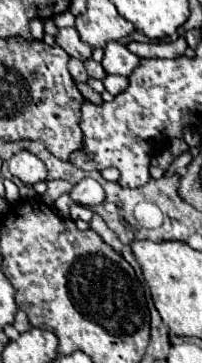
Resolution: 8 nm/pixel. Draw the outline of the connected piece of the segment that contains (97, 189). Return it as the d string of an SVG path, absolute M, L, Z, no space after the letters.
M83 179L83 181L79 181L79 183L71 189L69 197L71 197L73 203L85 205L85 207L93 207L93 205L103 203L105 191L103 191L103 187L101 187L95 179Z

